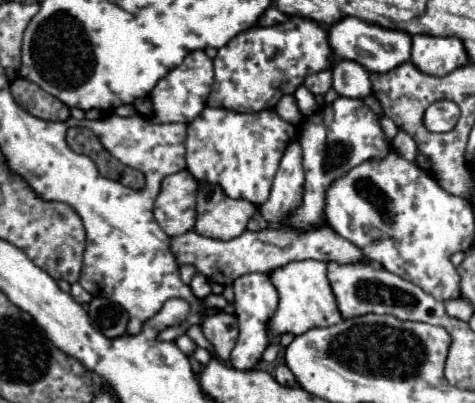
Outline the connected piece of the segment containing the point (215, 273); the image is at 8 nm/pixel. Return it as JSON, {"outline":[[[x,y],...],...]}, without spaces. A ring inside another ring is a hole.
{"outline":[[[278,224],[278,226],[268,226],[260,232],[244,232],[242,236],[228,242],[206,238],[190,230],[182,236],[172,238],[170,250],[180,266],[192,264],[198,274],[204,274],[210,282],[218,280],[218,284],[222,286],[232,284],[238,276],[244,276],[248,272],[272,272],[296,260],[318,260],[318,262],[336,262],[336,264],[358,264],[366,260],[358,246],[336,234],[330,226],[320,226],[314,230],[300,232],[290,226]]]}

